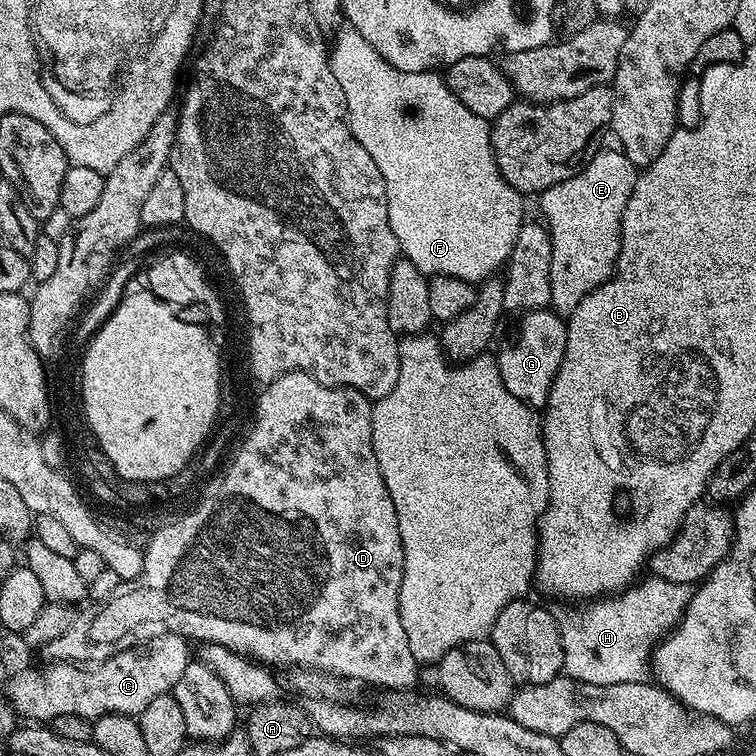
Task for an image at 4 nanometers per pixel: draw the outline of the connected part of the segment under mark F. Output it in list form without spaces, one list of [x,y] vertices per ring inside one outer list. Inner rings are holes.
[[[344,26],[344,29],[337,34],[336,41],[333,43],[331,41],[330,63],[334,70],[334,78],[338,78],[338,86],[342,86],[342,94],[346,94],[348,124],[352,128],[352,136],[358,138],[358,142],[366,150],[366,154],[370,154],[370,158],[374,158],[378,170],[382,170],[382,178],[386,182],[390,226],[394,238],[400,243],[403,259],[410,261],[420,273],[428,278],[449,276],[465,280],[466,283],[476,286],[495,277],[508,263],[515,236],[526,221],[526,215],[524,215],[525,197],[506,183],[496,165],[496,155],[492,153],[492,130],[489,121],[478,118],[478,114],[474,114],[474,110],[466,110],[466,106],[462,106],[462,102],[458,102],[458,98],[454,98],[454,94],[449,90],[448,84],[445,83],[443,75],[439,71],[407,72],[390,66],[390,62],[386,62],[382,58],[382,54],[378,54],[378,50],[374,50],[374,46],[370,46],[370,42],[366,42],[366,38],[362,38],[362,34],[358,34],[358,30],[354,30],[351,26]]]

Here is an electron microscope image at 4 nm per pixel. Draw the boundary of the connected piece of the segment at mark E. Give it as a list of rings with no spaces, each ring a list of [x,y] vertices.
[[[619,150],[613,152],[597,151],[596,155],[570,178],[550,186],[539,193],[540,212],[543,223],[549,232],[552,243],[550,258],[550,300],[551,307],[560,314],[571,314],[578,302],[586,298],[586,294],[605,284],[616,271],[616,259],[620,253],[620,223],[626,210],[626,202],[630,198],[633,186],[636,185],[638,169],[625,158]]]

